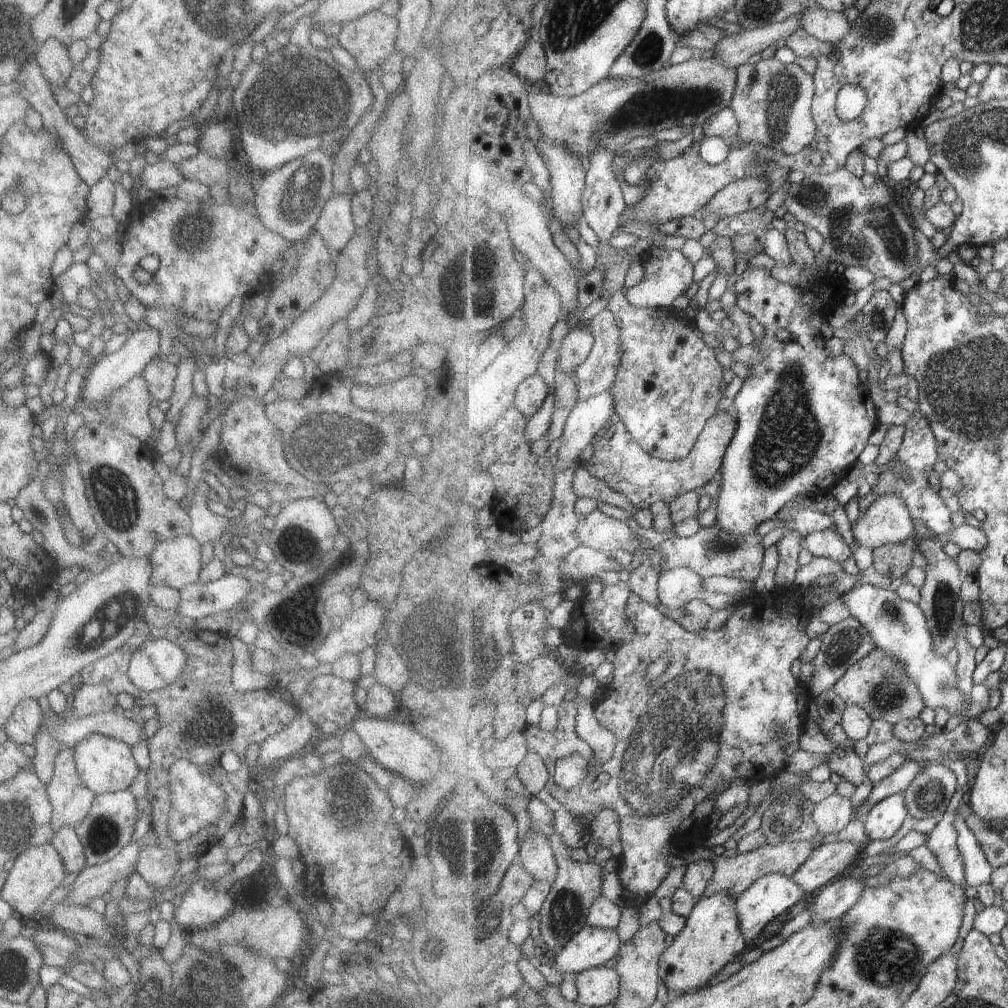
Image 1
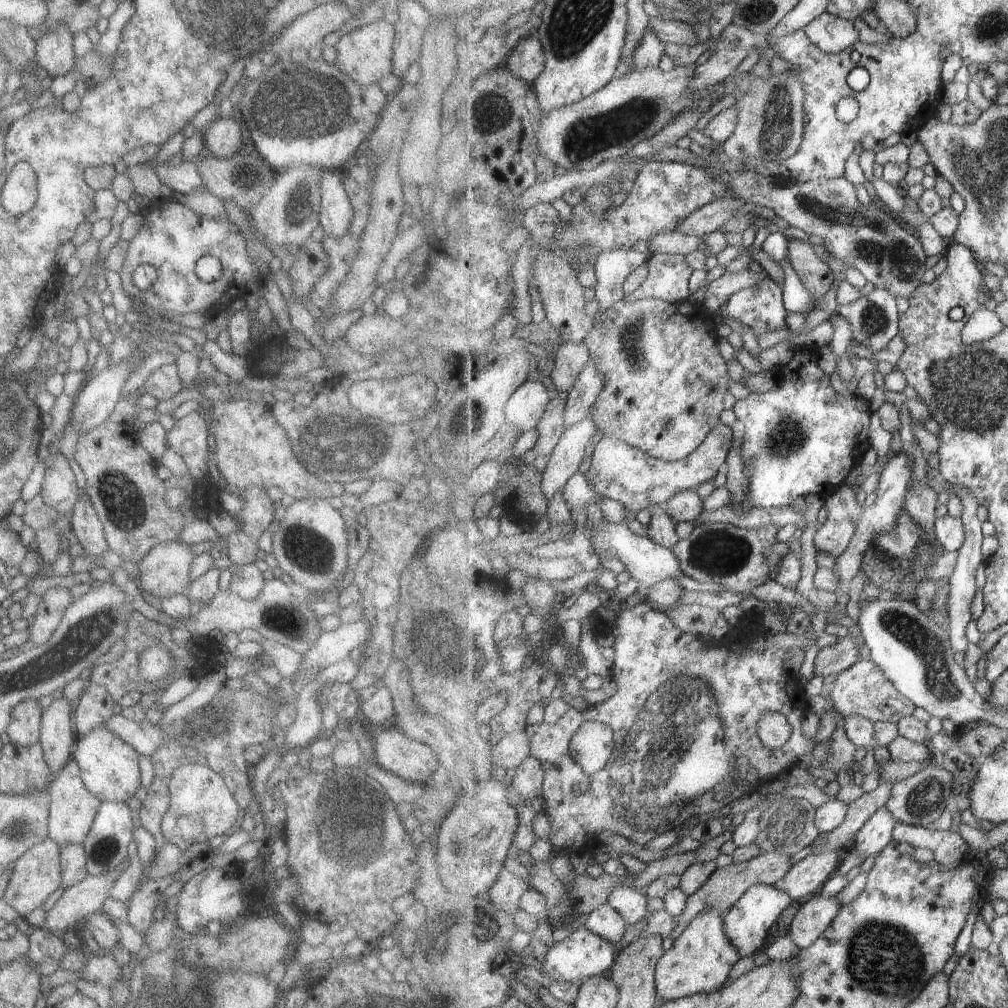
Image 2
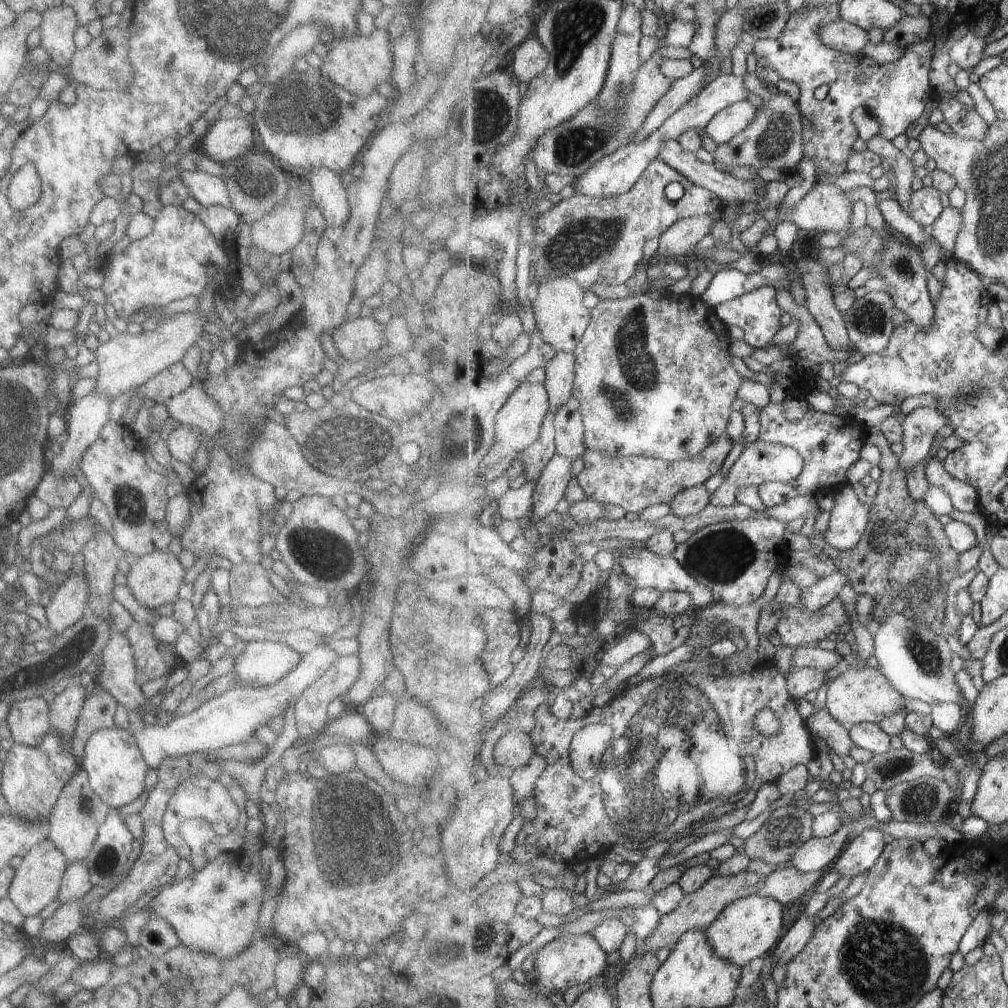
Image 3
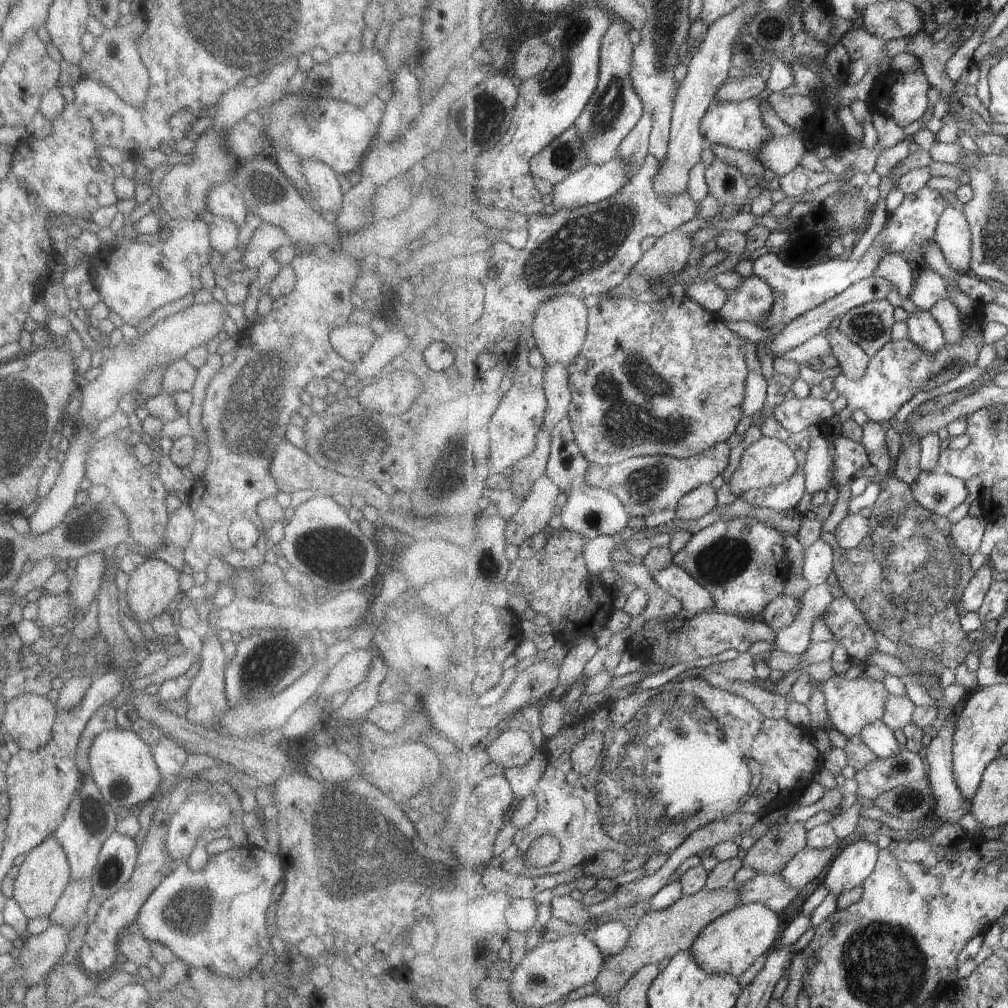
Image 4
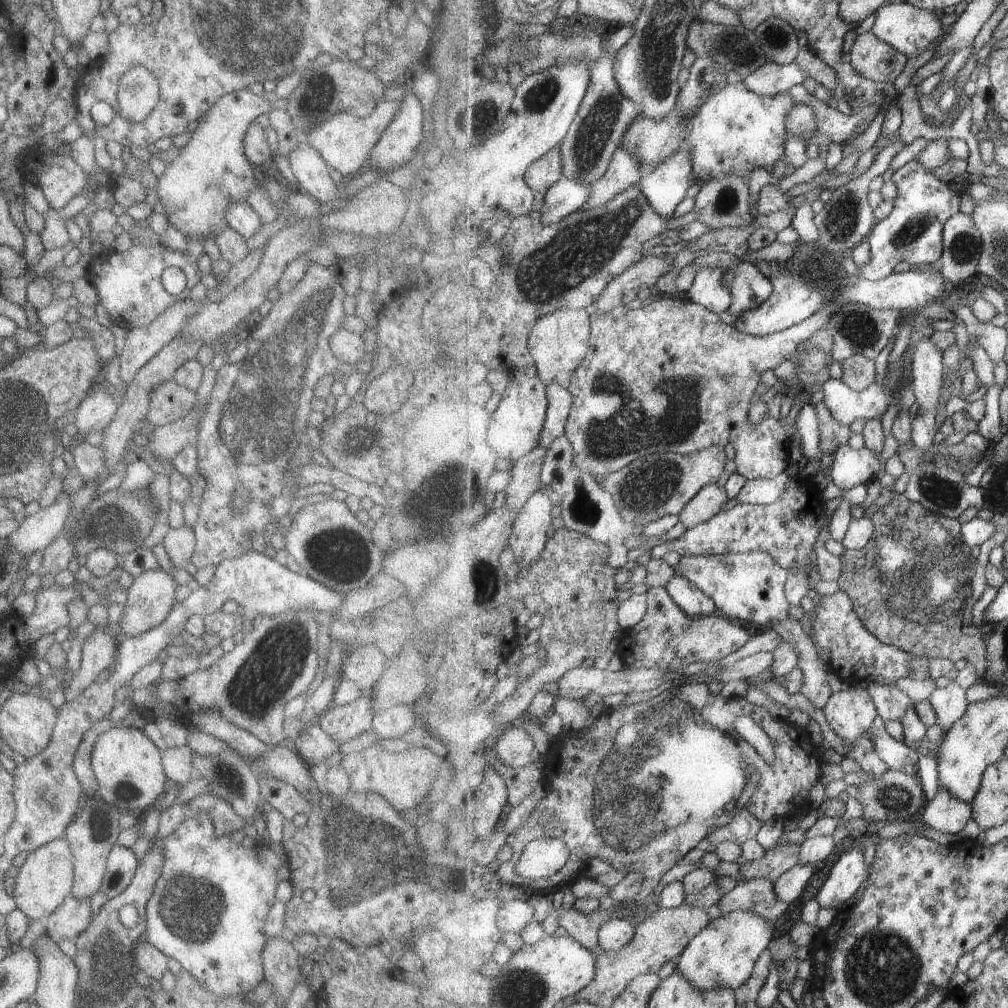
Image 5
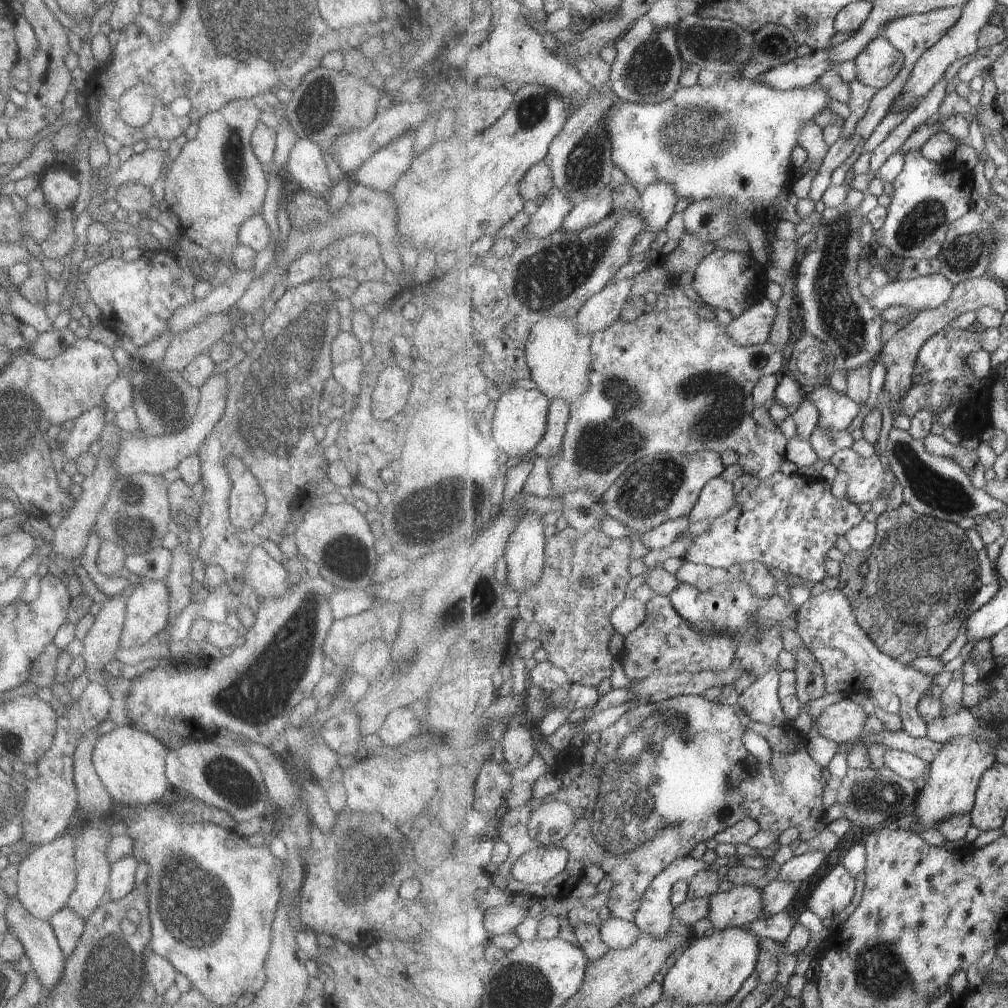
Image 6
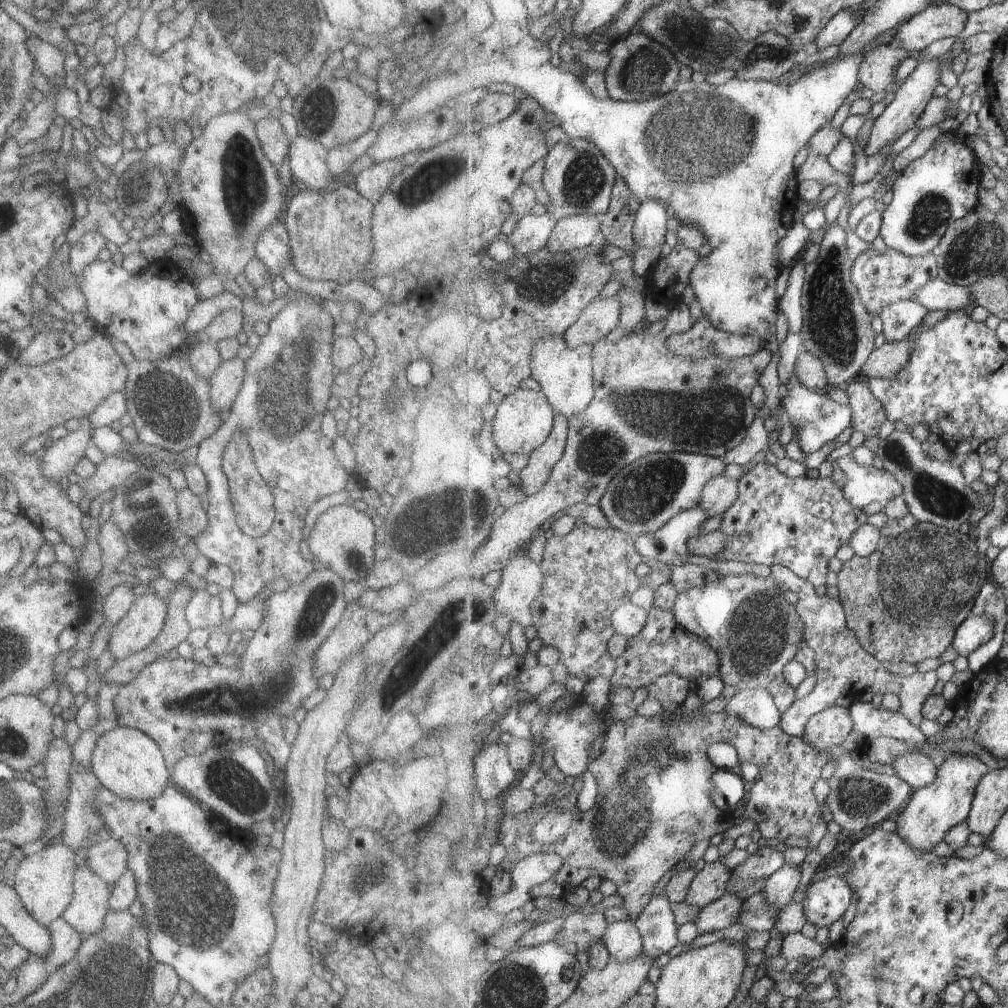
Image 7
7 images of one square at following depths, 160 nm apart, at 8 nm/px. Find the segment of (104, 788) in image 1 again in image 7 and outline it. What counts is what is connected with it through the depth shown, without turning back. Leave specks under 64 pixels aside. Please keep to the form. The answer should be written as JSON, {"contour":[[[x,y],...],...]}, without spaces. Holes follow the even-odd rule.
{"contour":[[[115,725],[95,741],[90,754],[91,772],[98,784],[120,799],[152,799],[169,784],[168,770],[156,742],[139,730]]]}

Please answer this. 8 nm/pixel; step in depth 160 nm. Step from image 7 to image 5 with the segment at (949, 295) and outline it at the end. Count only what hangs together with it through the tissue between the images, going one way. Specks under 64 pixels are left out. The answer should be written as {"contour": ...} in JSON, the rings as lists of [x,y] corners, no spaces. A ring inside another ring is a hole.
{"contour":[[[939,269],[934,271],[903,271],[902,273],[893,273],[887,278],[879,279],[878,281],[870,281],[869,279],[861,279],[857,284],[851,286],[850,290],[842,296],[836,296],[837,298],[831,298],[831,302],[827,303],[820,311],[813,313],[807,320],[804,320],[798,325],[792,326],[787,330],[773,333],[764,337],[756,337],[755,335],[748,335],[742,333],[736,329],[734,324],[725,324],[721,322],[719,313],[709,310],[702,304],[693,302],[687,297],[675,296],[671,299],[660,299],[655,298],[653,301],[644,304],[644,307],[638,309],[629,309],[625,306],[619,306],[610,313],[602,313],[601,311],[591,313],[591,334],[589,341],[589,352],[582,362],[582,365],[571,374],[570,385],[568,386],[569,392],[573,394],[574,403],[571,409],[568,425],[566,426],[565,436],[569,439],[569,442],[575,449],[574,458],[576,464],[584,470],[585,473],[591,473],[593,476],[602,477],[603,475],[609,475],[617,472],[618,470],[624,469],[629,466],[633,460],[645,458],[650,454],[657,453],[681,453],[682,455],[693,454],[712,446],[727,446],[732,444],[736,450],[736,472],[744,475],[747,479],[754,479],[759,477],[768,477],[771,479],[777,478],[786,466],[790,464],[791,460],[791,443],[790,434],[784,425],[782,420],[778,418],[767,417],[763,422],[759,424],[753,424],[749,420],[749,411],[754,404],[753,398],[759,393],[759,386],[762,382],[764,372],[768,370],[775,370],[780,364],[785,361],[791,361],[793,355],[797,352],[799,346],[803,342],[808,341],[818,330],[827,329],[829,318],[833,317],[833,310],[836,310],[839,305],[852,302],[867,305],[879,310],[893,309],[899,312],[903,310],[916,309],[917,306],[925,308],[933,302],[942,302],[948,295],[952,287],[940,273]]]}

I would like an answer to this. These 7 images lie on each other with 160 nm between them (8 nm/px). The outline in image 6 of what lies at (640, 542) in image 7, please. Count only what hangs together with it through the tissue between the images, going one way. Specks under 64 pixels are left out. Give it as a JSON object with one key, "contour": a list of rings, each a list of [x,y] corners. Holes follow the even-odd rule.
{"contour":[[[685,515],[658,526],[647,533],[640,534],[640,542],[647,550],[661,550],[671,546],[677,539],[682,539],[689,530],[693,520],[691,515]]]}

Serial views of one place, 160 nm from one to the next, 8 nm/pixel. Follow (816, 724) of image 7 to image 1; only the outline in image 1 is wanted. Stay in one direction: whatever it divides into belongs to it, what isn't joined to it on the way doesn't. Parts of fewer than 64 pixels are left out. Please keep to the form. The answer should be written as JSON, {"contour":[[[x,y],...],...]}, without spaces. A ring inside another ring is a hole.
{"contour":[[[879,647],[873,649],[872,653],[862,658],[857,664],[851,666],[833,688],[848,705],[857,705],[864,711],[867,711],[873,721],[883,719],[892,725],[896,725],[898,722],[904,720],[916,719],[926,706],[920,688],[912,678],[909,678],[904,663],[898,658],[887,654],[887,652]]]}

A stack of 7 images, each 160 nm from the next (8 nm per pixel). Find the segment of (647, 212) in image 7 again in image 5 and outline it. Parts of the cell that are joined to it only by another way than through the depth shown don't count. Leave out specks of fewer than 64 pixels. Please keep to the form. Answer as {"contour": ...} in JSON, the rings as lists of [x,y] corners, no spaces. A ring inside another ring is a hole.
{"contour":[[[677,151],[655,170],[646,171],[639,185],[657,214],[670,219],[686,199],[691,181],[694,181],[692,154],[690,151]]]}

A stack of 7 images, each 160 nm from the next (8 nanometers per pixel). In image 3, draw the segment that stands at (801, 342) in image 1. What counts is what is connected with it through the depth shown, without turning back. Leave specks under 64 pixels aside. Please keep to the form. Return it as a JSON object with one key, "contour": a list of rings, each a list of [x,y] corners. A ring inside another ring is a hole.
{"contour":[[[763,286],[744,296],[735,298],[730,302],[718,305],[716,314],[721,323],[726,327],[736,326],[744,331],[744,341],[750,347],[763,348],[773,344],[773,338],[779,334],[783,325],[781,315],[785,312],[785,307],[777,302],[777,290],[773,286]],[[784,402],[767,404],[759,408],[761,418],[760,441],[783,444],[795,448],[805,460],[802,474],[791,482],[771,482],[759,486],[760,498],[766,507],[773,508],[797,496],[834,492],[847,484],[847,470],[861,458],[861,448],[866,443],[869,427],[853,417],[837,416],[815,411],[812,406],[805,418],[793,422],[785,414]]]}

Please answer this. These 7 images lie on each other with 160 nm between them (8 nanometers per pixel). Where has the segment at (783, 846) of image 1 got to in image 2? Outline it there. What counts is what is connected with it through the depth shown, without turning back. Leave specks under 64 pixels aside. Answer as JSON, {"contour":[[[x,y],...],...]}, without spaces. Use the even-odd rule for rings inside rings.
{"contour":[[[764,852],[761,856],[750,861],[744,863],[731,862],[729,865],[717,868],[697,892],[688,895],[688,905],[683,914],[675,917],[677,924],[670,938],[672,940],[679,938],[685,932],[685,929],[689,928],[691,921],[707,909],[717,909],[725,914],[752,886],[774,885],[777,881],[780,881],[793,866],[789,858],[787,855],[778,852]]]}

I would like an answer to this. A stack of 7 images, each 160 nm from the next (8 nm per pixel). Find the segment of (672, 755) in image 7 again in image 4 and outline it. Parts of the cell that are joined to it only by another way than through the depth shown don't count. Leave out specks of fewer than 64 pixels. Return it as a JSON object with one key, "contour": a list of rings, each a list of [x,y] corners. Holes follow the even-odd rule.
{"contour":[[[690,677],[689,682],[673,682],[673,686],[669,686],[669,690],[649,689],[649,690],[637,690],[631,696],[621,700],[603,701],[600,706],[595,707],[590,714],[580,718],[578,724],[568,723],[563,726],[553,738],[546,738],[543,749],[548,753],[549,765],[546,772],[543,774],[539,785],[536,787],[536,793],[533,795],[538,803],[538,816],[523,830],[517,832],[515,836],[515,844],[519,848],[519,853],[512,859],[511,873],[519,877],[535,878],[535,876],[543,876],[543,874],[559,874],[559,872],[565,872],[565,870],[575,868],[575,866],[585,866],[588,863],[593,863],[597,858],[597,854],[601,850],[611,850],[623,856],[625,860],[629,860],[632,855],[647,854],[647,856],[655,856],[655,854],[671,854],[675,849],[679,848],[683,842],[685,842],[688,836],[691,836],[695,830],[699,830],[703,826],[707,826],[709,822],[715,822],[715,820],[721,820],[725,816],[736,815],[737,812],[754,813],[759,817],[767,816],[768,813],[781,808],[795,806],[798,798],[801,798],[801,794],[805,794],[805,790],[809,790],[809,784],[813,782],[813,776],[817,774],[817,770],[821,766],[817,766],[817,742],[814,742],[814,730],[805,729],[805,726],[794,726],[793,722],[789,722],[789,718],[784,720],[766,720],[761,712],[757,709],[757,706],[745,700],[741,696],[731,694],[726,690],[717,689],[709,682],[705,681],[705,678]],[[600,731],[603,737],[606,738],[606,750],[605,754],[605,766],[601,766],[601,770],[591,770],[589,774],[579,774],[575,770],[572,762],[572,753],[575,746],[587,736],[589,732]],[[755,760],[761,768],[761,774],[757,774],[757,782],[753,782],[753,778],[749,777],[749,774],[753,774],[753,770],[749,770],[749,762]],[[647,770],[649,770],[649,806],[647,806]],[[543,836],[553,836],[558,838],[562,846],[561,858],[556,863],[549,865],[548,867],[533,868],[526,864],[527,851],[530,846],[533,846],[533,842],[537,838],[543,838]]]}

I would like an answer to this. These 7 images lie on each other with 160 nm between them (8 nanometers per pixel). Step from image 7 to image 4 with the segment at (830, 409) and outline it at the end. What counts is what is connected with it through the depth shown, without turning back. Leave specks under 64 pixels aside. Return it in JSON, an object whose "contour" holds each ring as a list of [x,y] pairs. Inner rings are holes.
{"contour":[[[967,315],[961,320],[961,332],[963,332],[961,340],[947,342],[947,346],[937,354],[931,354],[924,350],[909,337],[887,342],[882,350],[870,358],[869,367],[863,374],[863,378],[852,380],[849,376],[841,373],[834,378],[834,390],[838,395],[847,398],[848,406],[852,411],[864,411],[872,424],[887,423],[895,417],[903,404],[907,404],[913,396],[921,392],[922,387],[925,387],[930,380],[950,364],[954,362],[965,363],[965,366],[981,364],[980,354],[986,346],[985,340],[983,340],[984,333],[983,330],[975,329],[977,324],[973,324],[973,320],[970,320],[971,317],[971,315]]]}

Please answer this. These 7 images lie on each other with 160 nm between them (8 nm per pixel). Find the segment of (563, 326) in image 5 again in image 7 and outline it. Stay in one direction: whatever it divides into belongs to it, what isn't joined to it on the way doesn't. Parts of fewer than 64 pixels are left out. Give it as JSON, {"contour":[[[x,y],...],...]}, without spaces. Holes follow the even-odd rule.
{"contour":[[[557,335],[548,339],[537,339],[532,355],[531,377],[541,386],[556,414],[565,415],[570,422],[591,404],[595,394],[594,358],[591,346],[569,348],[563,335]]]}

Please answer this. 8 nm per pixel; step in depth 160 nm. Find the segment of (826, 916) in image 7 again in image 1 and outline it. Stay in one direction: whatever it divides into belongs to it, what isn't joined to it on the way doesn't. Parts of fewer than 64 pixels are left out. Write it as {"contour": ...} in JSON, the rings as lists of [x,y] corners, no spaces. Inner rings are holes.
{"contour":[[[897,793],[876,804],[868,814],[865,833],[871,842],[888,841],[902,829],[909,815],[903,793]]]}

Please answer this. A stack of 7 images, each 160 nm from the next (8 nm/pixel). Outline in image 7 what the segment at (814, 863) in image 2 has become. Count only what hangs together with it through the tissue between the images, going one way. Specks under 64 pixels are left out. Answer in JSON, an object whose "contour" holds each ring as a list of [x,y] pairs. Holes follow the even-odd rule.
{"contour":[[[725,893],[719,900],[703,907],[695,922],[699,934],[717,932],[737,923],[743,905],[744,900],[741,897]]]}

